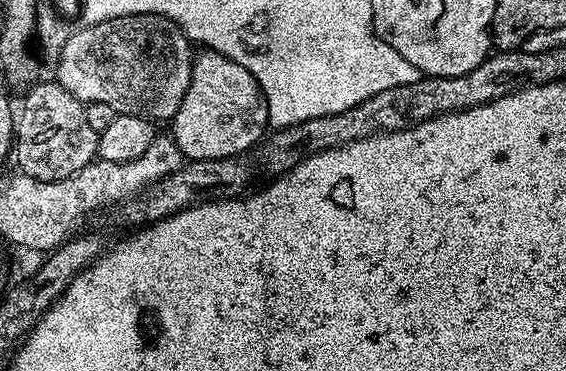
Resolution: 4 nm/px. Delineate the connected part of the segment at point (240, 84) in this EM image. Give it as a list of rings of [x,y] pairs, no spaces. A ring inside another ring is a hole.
[[[204,50],[200,54],[191,63],[189,88],[170,122],[171,139],[189,161],[243,155],[261,141],[268,124],[259,84],[244,66],[219,52]]]

